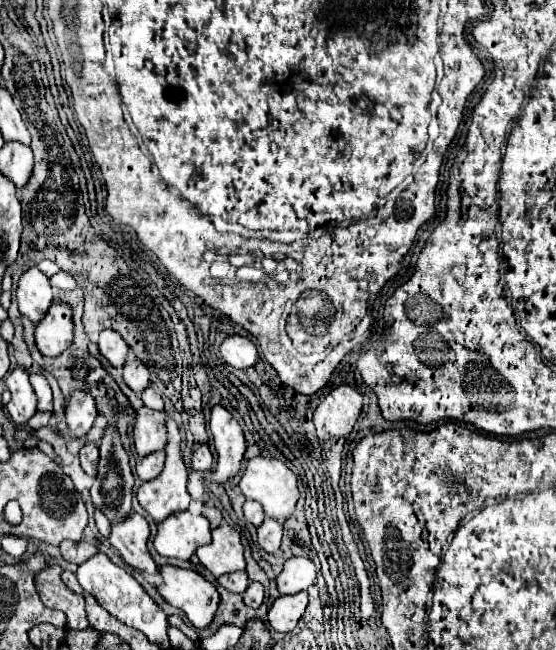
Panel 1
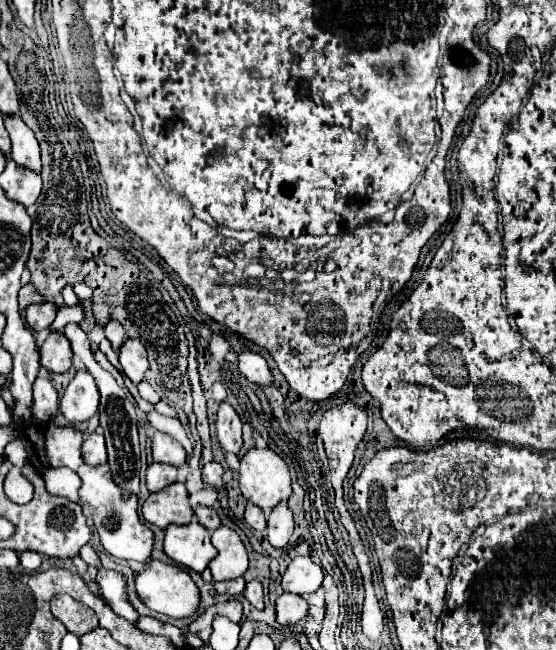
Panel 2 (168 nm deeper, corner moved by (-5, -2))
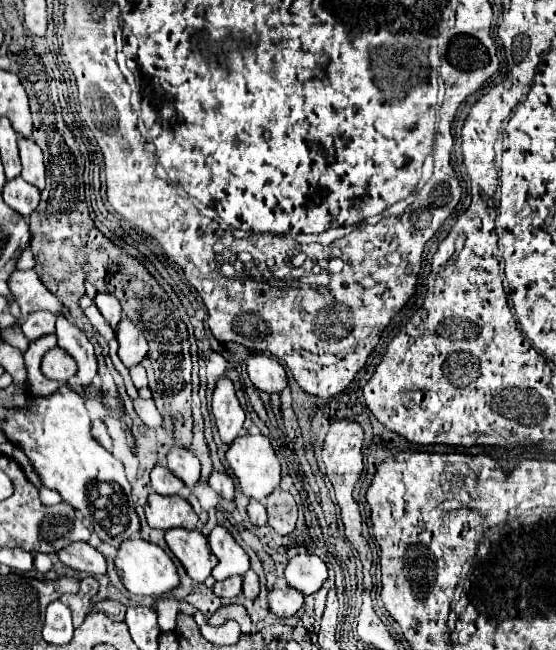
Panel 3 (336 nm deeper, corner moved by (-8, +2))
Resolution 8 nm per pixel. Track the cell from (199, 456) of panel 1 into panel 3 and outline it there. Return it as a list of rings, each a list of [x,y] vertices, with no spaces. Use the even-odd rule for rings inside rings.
[[[213,472],[211,478],[209,478],[209,486],[211,486],[223,500],[233,500],[235,484],[233,484],[233,478],[227,476],[225,472]]]

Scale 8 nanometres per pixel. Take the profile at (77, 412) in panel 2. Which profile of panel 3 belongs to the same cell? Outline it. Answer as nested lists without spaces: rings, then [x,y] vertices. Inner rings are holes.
[[[57,314],[55,336],[57,336],[57,346],[75,358],[79,366],[77,376],[83,380],[83,386],[91,384],[93,376],[97,374],[97,358],[93,352],[93,344],[85,336],[85,332],[79,330],[67,316]]]

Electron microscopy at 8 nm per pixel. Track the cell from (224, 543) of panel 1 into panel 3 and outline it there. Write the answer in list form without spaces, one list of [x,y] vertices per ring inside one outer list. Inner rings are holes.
[[[215,526],[207,536],[207,542],[211,552],[219,560],[217,566],[213,568],[215,580],[225,580],[235,574],[243,576],[249,570],[249,556],[223,526]]]

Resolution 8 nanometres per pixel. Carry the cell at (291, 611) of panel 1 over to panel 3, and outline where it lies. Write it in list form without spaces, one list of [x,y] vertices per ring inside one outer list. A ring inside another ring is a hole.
[[[275,586],[269,592],[269,612],[275,614],[277,618],[289,618],[293,616],[303,604],[303,594],[291,586]]]

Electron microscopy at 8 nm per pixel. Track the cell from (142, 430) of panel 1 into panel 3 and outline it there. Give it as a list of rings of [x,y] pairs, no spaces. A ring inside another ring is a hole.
[[[171,448],[167,454],[167,468],[183,480],[189,488],[195,488],[201,474],[201,464],[187,448]]]

